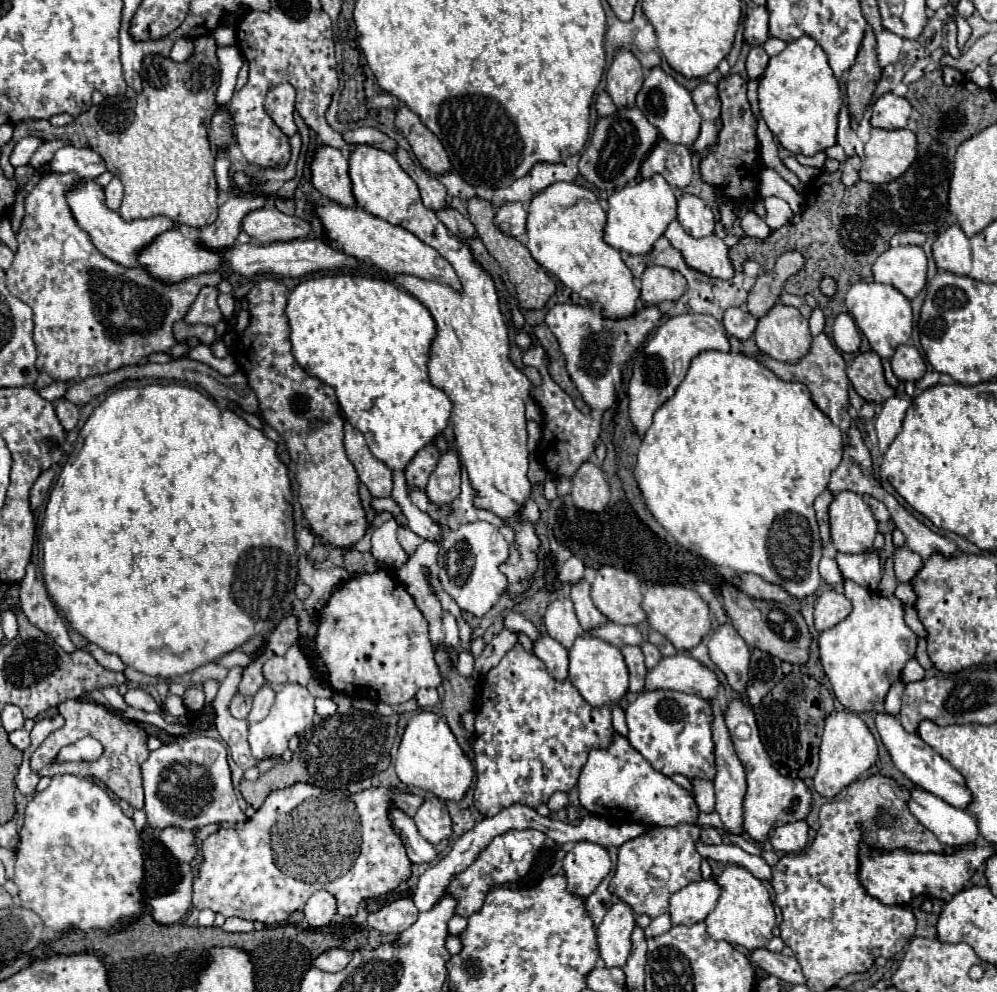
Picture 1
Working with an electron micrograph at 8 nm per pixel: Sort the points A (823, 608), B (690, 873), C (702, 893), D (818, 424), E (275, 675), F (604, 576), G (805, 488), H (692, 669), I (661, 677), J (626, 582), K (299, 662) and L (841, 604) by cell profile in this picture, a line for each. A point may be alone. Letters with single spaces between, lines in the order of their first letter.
A L
B
C
D G
E K
F J
H I

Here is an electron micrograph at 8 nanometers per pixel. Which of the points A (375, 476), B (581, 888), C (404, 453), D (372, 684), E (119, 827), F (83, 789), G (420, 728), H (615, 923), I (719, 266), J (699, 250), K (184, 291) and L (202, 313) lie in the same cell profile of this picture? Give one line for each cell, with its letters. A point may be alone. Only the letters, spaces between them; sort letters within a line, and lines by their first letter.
A
B
C
D
E F
G
H
I J
K
L

